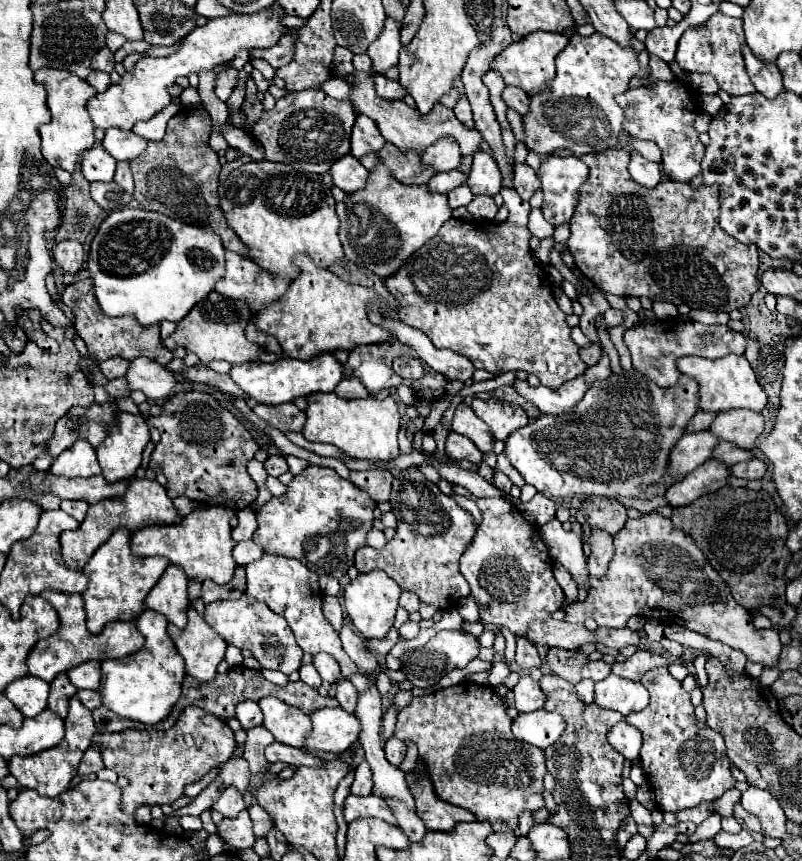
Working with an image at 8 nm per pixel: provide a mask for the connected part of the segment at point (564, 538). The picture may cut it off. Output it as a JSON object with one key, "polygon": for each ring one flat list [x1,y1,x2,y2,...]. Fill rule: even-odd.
{"polygon":[[557,518,543,524,539,532,545,546,549,548,551,558,557,564,563,564,567,570,571,570,577,584,585,584,585,588,589,588,589,574,587,574,587,562,583,558,581,538,575,532,565,532]]}

